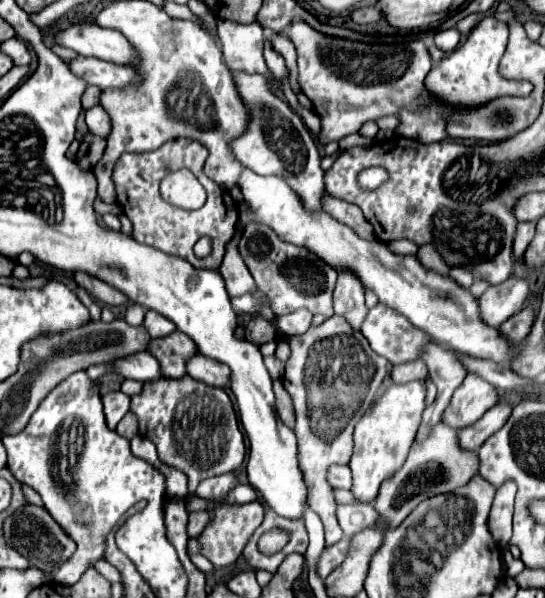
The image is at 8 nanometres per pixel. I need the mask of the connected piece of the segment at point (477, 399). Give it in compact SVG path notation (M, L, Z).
M468 375L452 395L440 421L452 429L462 429L476 423L496 403L496 389L478 375Z

